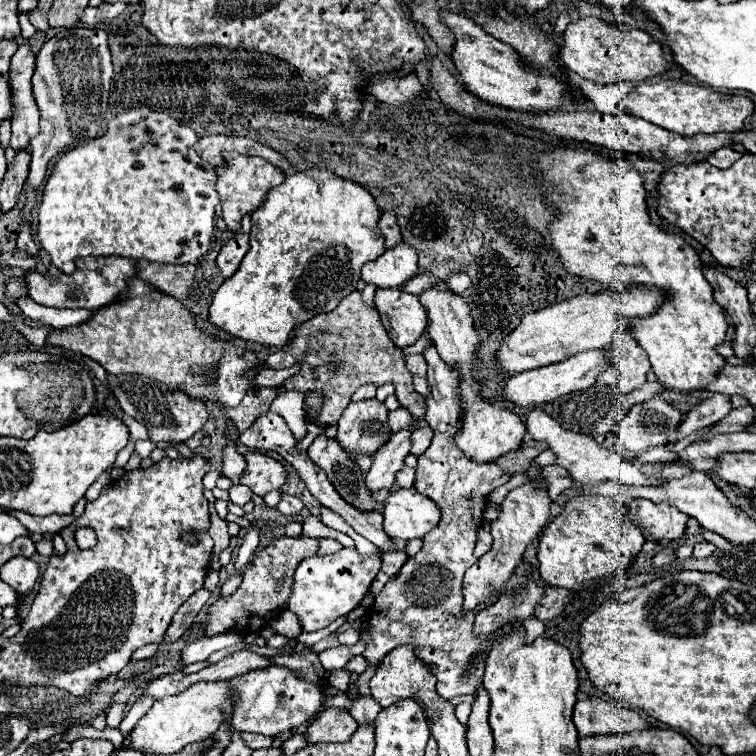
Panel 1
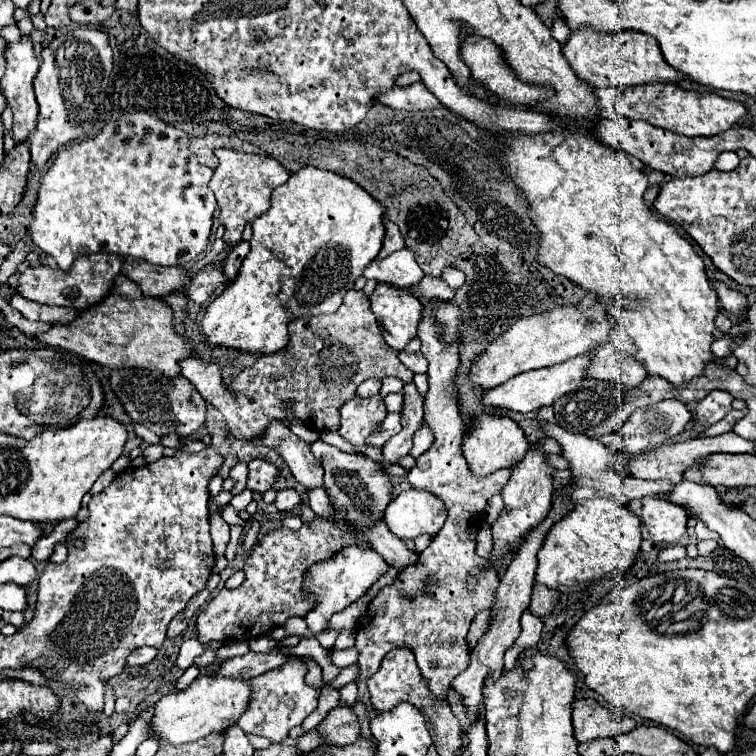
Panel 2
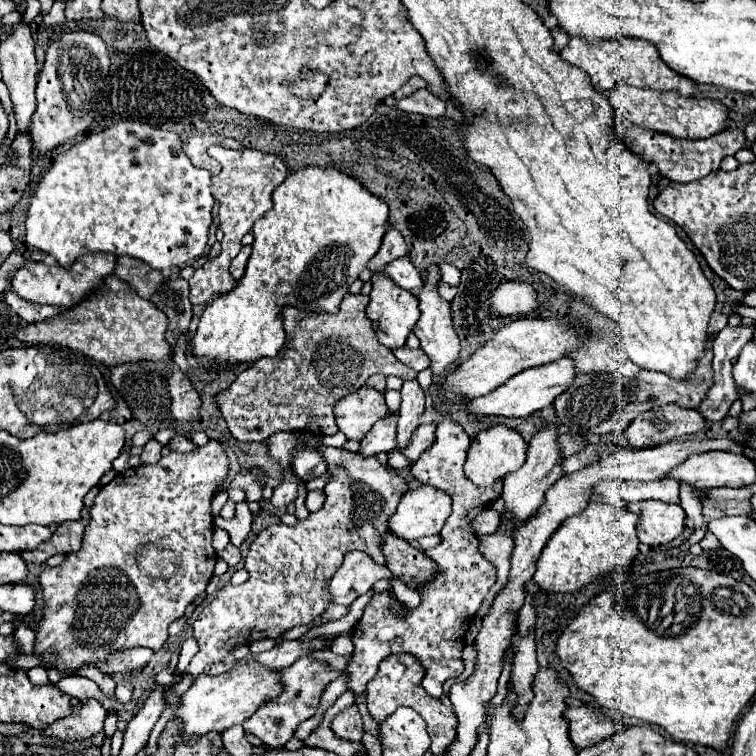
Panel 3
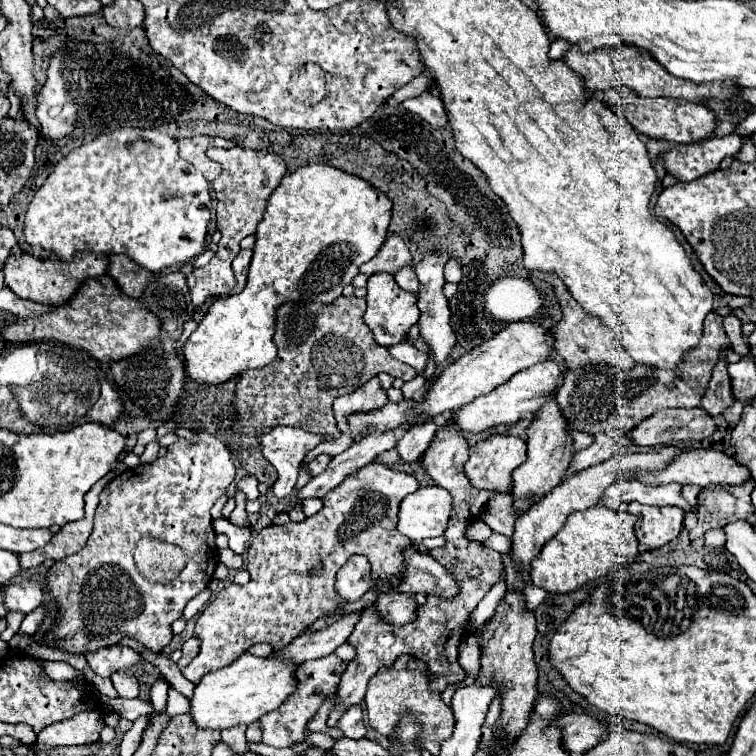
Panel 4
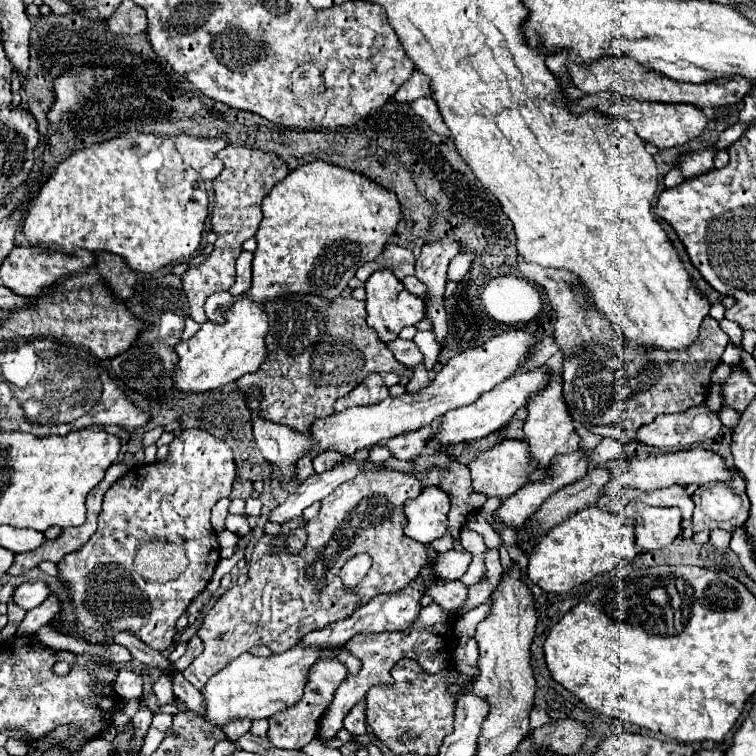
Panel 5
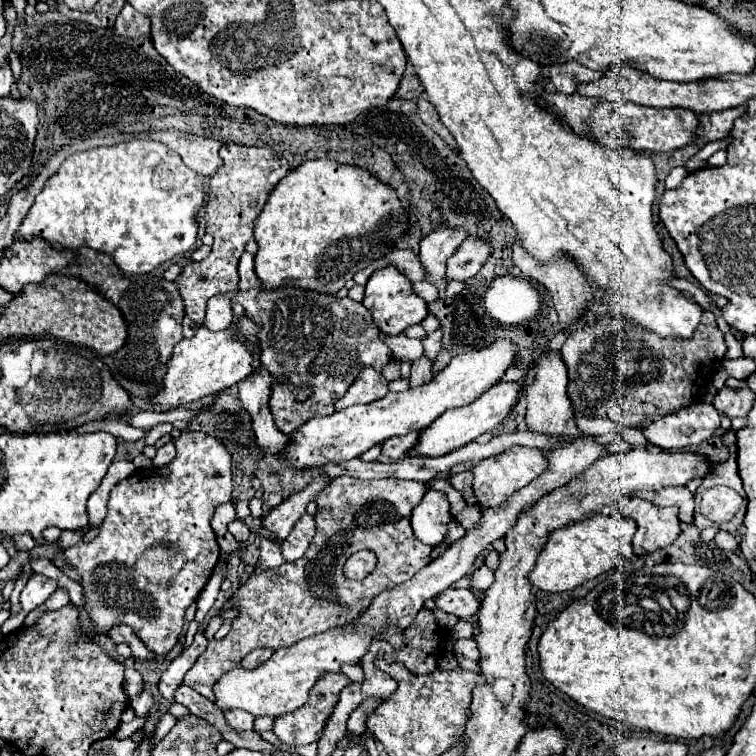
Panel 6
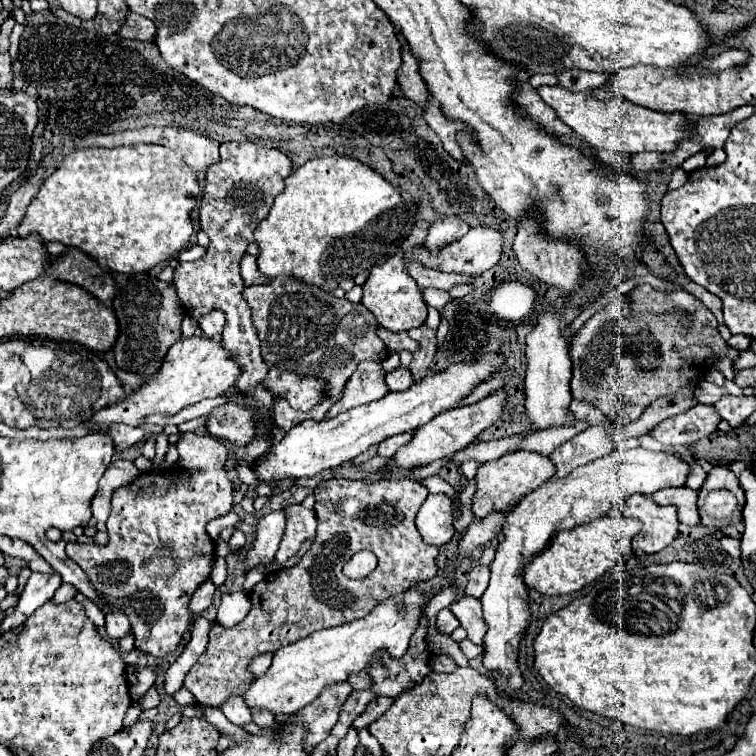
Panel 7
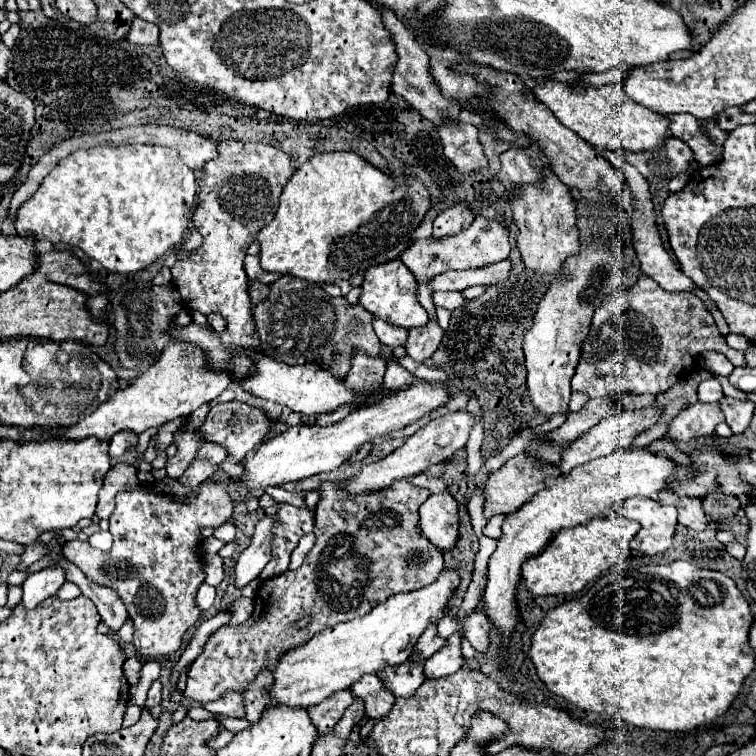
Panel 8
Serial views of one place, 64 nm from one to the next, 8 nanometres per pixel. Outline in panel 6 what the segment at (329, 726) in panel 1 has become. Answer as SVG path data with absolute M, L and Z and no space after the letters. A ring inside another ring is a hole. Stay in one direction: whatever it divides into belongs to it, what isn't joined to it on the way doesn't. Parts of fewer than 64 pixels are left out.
M366 700L366 704L362 704L360 708L356 708L350 718L348 718L348 730L356 736L366 732L366 718L372 714L372 710L378 706L376 700Z

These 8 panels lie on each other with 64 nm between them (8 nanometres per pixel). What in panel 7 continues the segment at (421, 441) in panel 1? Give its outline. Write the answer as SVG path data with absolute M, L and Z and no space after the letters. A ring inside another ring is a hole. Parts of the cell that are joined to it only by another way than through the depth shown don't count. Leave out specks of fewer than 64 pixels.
M406 432L406 434L398 434L398 436L392 436L388 440L384 440L380 446L378 446L378 456L386 456L386 458L392 458L396 454L398 448L402 448L404 444L408 444L412 440L412 432Z

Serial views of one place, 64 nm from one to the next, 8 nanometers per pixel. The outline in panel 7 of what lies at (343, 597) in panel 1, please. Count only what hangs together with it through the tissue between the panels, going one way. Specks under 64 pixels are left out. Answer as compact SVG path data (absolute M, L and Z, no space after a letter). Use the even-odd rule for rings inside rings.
M362 550L362 552L356 552L356 554L344 564L344 574L346 574L348 578L360 580L360 578L366 578L366 576L376 568L376 564L378 564L378 558L376 558L372 552Z

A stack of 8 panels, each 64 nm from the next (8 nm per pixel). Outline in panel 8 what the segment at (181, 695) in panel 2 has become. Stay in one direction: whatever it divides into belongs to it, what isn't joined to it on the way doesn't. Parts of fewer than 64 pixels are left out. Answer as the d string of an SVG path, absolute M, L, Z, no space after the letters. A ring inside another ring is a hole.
M444 570L436 582L416 592L390 596L386 602L372 608L364 618L340 622L334 628L318 632L306 644L294 646L284 652L272 670L274 682L268 688L272 706L308 708L326 696L350 688L362 674L378 672L386 662L402 664L410 658L412 648L426 626L442 618L442 608L450 600L454 588L460 584L456 570Z

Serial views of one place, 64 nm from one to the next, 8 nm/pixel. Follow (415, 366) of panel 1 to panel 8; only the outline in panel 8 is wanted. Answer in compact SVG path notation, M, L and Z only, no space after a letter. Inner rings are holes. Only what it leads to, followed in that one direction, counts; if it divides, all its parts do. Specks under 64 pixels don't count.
M374 320L374 332L380 338L382 344L386 344L388 348L396 348L396 346L404 346L408 340L406 330L402 328L392 328L392 324L384 324L384 320Z

